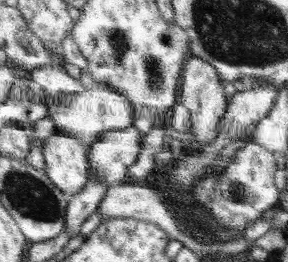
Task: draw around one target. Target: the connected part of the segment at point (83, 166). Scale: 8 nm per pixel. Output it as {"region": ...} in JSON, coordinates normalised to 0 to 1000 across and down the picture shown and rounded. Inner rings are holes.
{"region":[[[194,504],[149,546],[153,656],[208,729],[271,737],[299,706],[313,653],[299,557],[222,504]]]}

